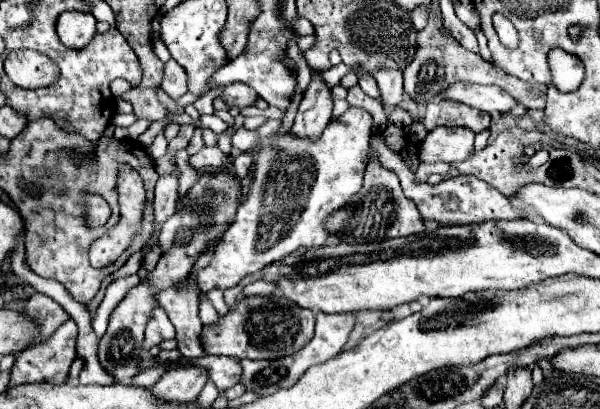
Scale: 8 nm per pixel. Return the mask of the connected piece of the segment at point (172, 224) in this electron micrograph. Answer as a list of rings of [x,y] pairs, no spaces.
[[[176,212],[172,217],[170,217],[166,223],[162,226],[160,235],[159,235],[159,244],[162,251],[162,254],[166,252],[167,247],[171,246],[171,239],[175,235],[176,231],[181,226],[180,214]]]

